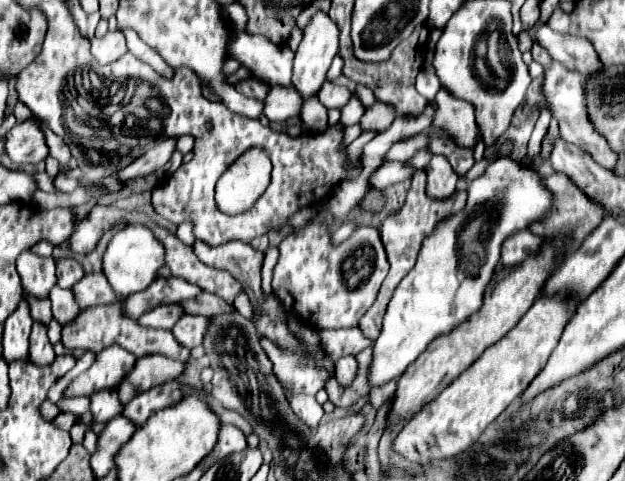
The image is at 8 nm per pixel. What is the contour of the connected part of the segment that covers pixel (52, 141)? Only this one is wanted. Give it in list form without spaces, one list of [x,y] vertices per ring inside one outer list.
[[[42,125],[42,131],[44,131],[44,135],[46,135],[46,145],[48,145],[48,149],[50,149],[50,155],[60,161],[60,167],[62,167],[62,169],[66,169],[66,167],[68,167],[66,163],[68,163],[68,159],[70,159],[70,149],[68,149],[68,145],[64,143],[64,139],[60,139],[60,137],[58,137],[54,131],[50,131],[48,127]]]

